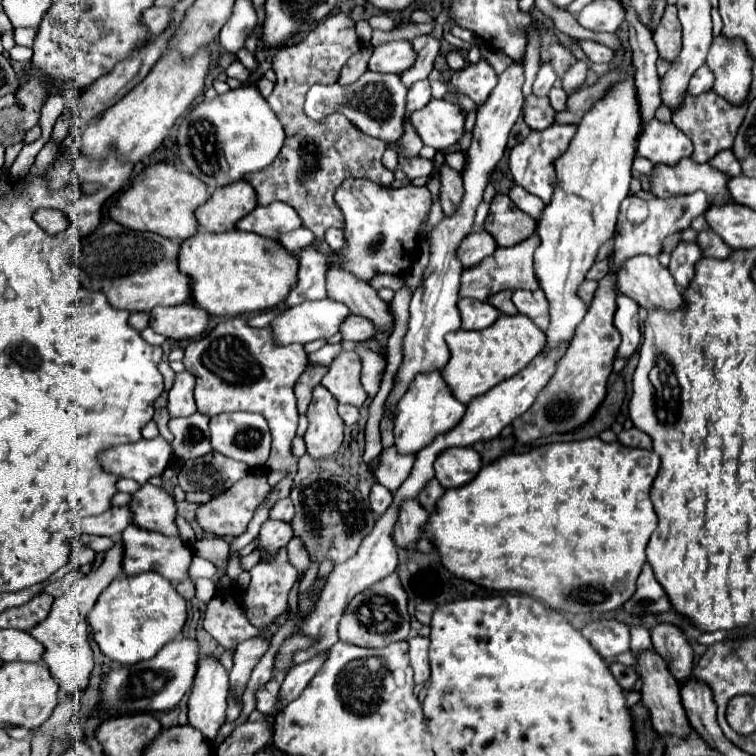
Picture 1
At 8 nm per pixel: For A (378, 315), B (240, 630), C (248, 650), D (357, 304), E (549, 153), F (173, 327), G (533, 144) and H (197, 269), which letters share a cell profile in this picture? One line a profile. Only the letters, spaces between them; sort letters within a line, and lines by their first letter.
A D
B
C
E G
F
H

